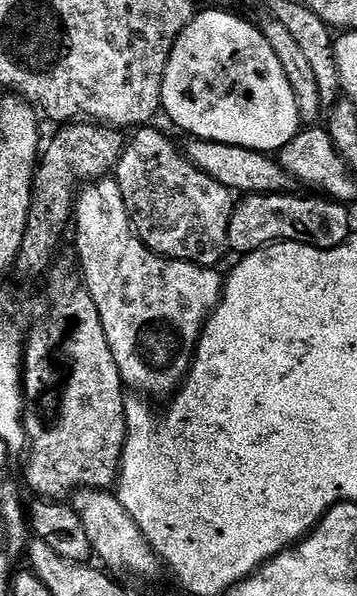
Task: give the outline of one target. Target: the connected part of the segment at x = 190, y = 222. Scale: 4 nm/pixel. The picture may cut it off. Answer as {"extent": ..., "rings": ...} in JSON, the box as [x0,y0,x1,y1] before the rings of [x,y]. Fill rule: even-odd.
{"extent":[113,128,236,267],"rings":[[[139,128],[124,145],[119,163],[113,171],[113,177],[119,183],[121,196],[125,200],[127,215],[135,234],[155,254],[163,258],[175,258],[179,262],[192,262],[198,266],[218,267],[223,253],[228,253],[227,237],[229,220],[235,210],[236,199],[232,191],[227,190],[217,180],[201,172],[186,156],[162,134],[152,128]]]}

